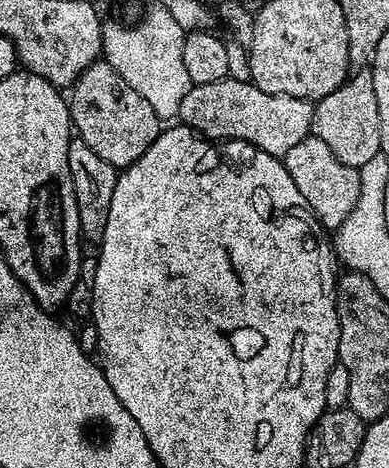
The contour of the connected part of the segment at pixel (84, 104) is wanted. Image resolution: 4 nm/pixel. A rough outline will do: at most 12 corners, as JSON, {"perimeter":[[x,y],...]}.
{"perimeter":[[107,62],[67,102],[71,127],[124,169],[162,133],[155,109]]}

